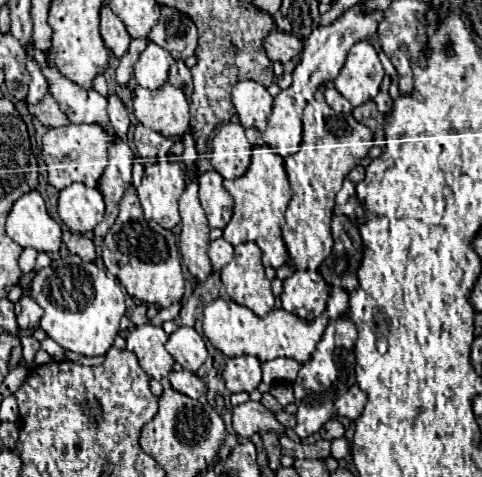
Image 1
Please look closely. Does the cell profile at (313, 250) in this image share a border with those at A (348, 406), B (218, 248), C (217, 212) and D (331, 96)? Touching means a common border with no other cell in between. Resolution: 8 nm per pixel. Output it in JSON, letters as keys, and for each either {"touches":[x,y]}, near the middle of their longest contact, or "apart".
{"A":"apart","B":"apart","C":"apart","D":{"touches":[330,106]}}

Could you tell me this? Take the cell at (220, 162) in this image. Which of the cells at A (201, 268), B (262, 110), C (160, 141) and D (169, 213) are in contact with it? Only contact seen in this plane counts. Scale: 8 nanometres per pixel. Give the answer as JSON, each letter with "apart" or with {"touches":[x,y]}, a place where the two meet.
{"A":"apart","B":{"touches":[240,123]},"C":"apart","D":"apart"}

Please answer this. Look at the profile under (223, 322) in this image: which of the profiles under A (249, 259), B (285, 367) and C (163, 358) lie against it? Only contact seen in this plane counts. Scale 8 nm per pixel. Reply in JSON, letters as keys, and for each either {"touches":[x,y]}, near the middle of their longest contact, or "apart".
{"A":{"touches":[249,307]},"B":{"touches":[284,357]},"C":"apart"}

